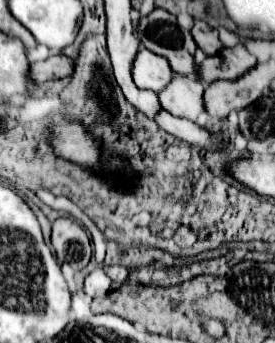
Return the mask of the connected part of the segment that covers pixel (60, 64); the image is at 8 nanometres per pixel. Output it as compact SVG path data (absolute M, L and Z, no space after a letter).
M53 54L43 62L33 62L31 64L31 78L35 84L41 84L45 80L53 80L53 78L65 78L73 74L73 60L67 58L65 54Z

